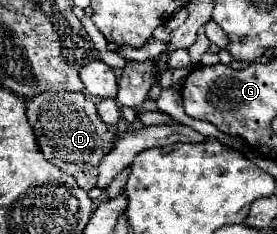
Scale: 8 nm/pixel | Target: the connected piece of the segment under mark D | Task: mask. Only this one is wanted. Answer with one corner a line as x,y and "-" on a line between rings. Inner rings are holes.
49,92
37,94
37,98
23,98
25,114
35,132
37,144
43,156
55,166
59,166
65,174
75,178
83,190
91,190
97,186
97,166
101,158
113,148
117,140
117,126
105,126
97,114
97,106
83,92

